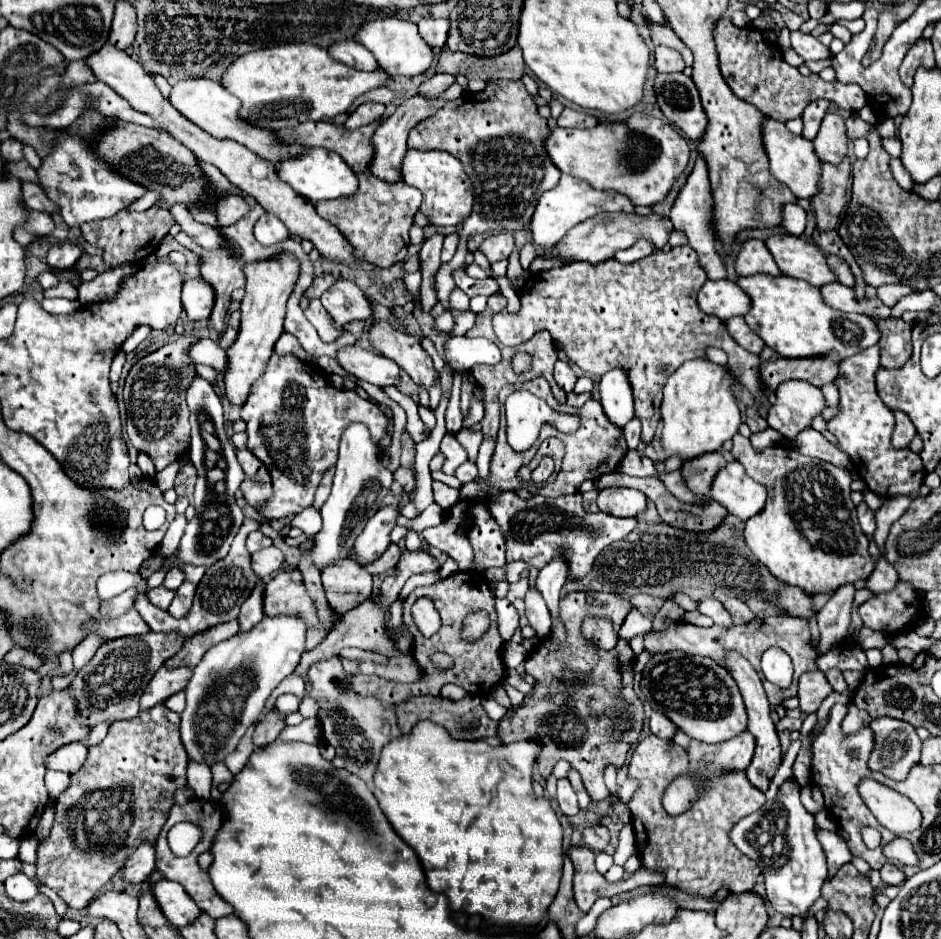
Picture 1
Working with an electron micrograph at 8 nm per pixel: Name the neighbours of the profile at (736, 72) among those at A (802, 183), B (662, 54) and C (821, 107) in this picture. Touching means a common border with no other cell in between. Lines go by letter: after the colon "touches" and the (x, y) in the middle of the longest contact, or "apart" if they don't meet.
A: touches (774, 119)
B: apart
C: touches (813, 101)

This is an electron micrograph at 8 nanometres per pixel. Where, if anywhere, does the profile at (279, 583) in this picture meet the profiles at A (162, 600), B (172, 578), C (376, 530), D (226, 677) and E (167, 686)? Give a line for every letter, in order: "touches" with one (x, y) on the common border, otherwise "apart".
A: apart
B: apart
C: apart
D: touches (290, 616)
E: apart

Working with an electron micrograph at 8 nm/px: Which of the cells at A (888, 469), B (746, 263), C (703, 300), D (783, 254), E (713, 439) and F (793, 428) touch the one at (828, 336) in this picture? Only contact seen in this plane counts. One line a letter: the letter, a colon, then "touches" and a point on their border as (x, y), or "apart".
A: touches (857, 351)
B: touches (758, 273)
C: touches (744, 293)
D: touches (799, 278)
E: apart
F: apart

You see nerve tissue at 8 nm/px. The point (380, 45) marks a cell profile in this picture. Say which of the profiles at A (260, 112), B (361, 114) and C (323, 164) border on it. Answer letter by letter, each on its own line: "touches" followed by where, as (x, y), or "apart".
A: touches (385, 71)
B: apart
C: apart

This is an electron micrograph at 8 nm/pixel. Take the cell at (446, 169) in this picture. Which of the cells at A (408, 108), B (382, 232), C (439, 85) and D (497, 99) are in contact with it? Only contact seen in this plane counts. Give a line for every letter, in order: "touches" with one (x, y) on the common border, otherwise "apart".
A: touches (401, 164)
B: touches (416, 189)
C: apart
D: touches (462, 167)

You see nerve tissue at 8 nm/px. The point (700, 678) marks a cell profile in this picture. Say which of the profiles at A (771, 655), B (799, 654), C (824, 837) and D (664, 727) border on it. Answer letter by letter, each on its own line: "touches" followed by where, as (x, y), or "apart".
A: apart
B: touches (693, 654)
C: apart
D: touches (667, 717)

